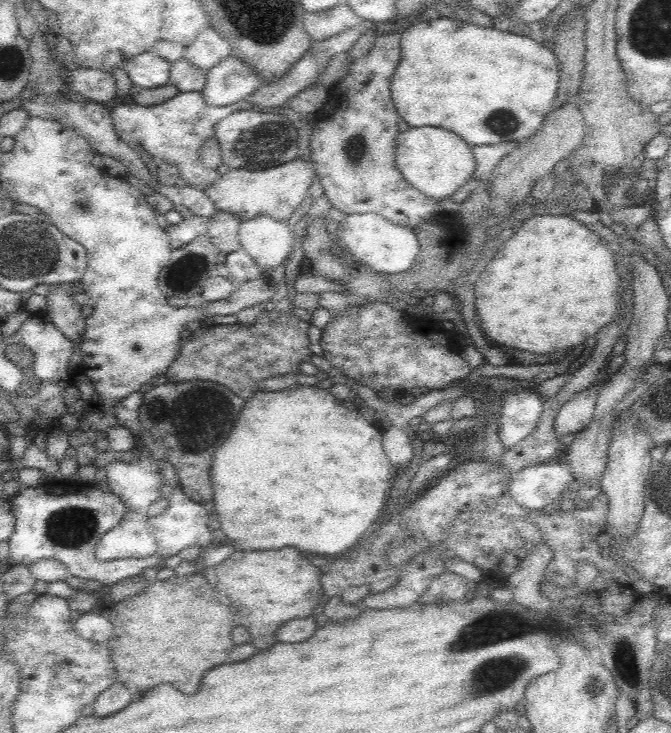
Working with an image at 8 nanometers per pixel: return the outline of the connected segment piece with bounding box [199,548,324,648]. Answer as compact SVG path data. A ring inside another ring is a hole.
M296 548L233 552L220 564L201 567L199 571L216 590L232 598L240 616L240 626L248 628L252 645L256 648L270 648L277 640L276 631L284 622L310 616L324 596L320 570L314 568Z

